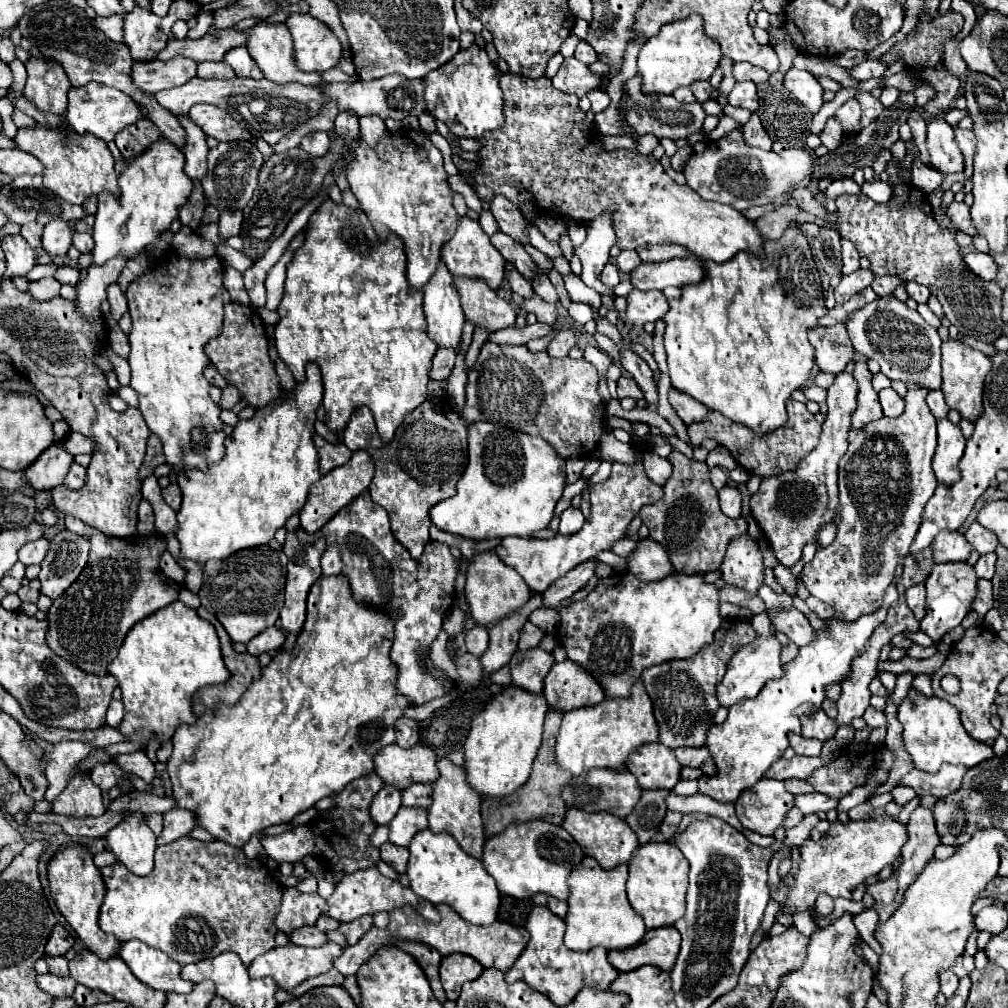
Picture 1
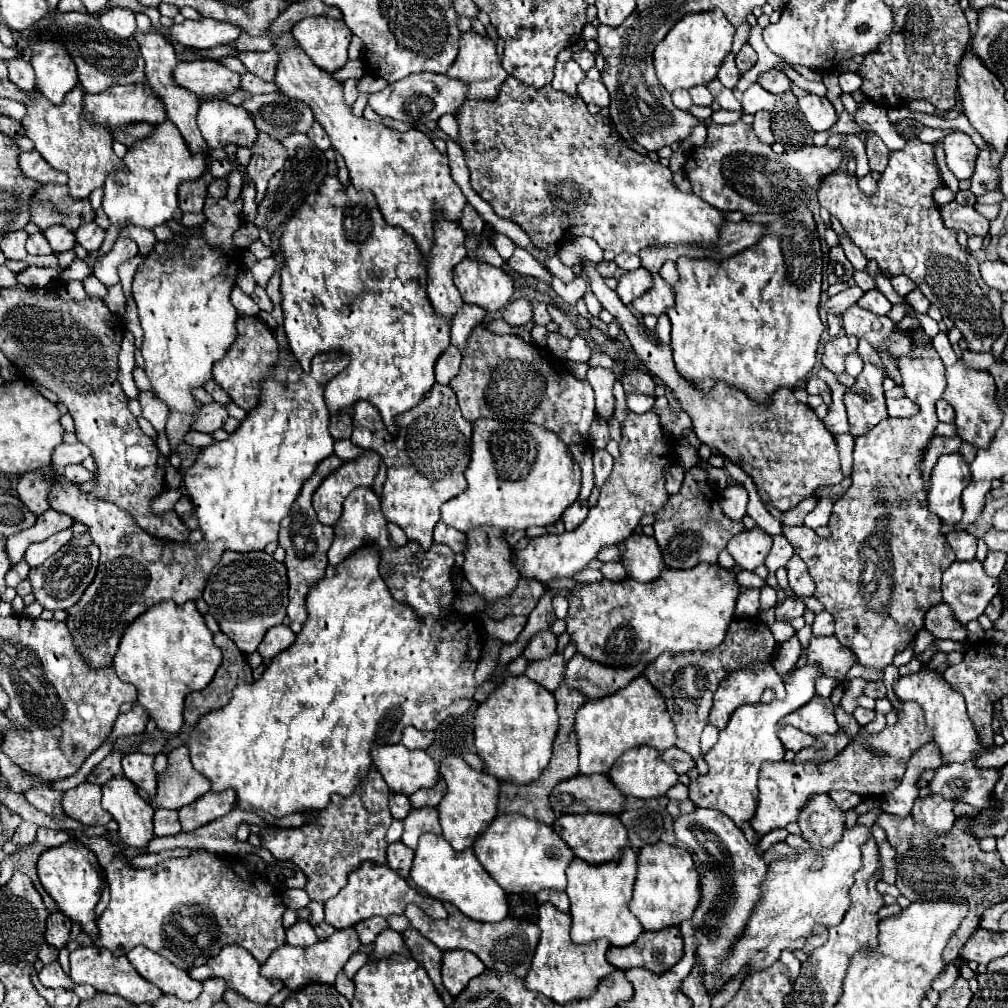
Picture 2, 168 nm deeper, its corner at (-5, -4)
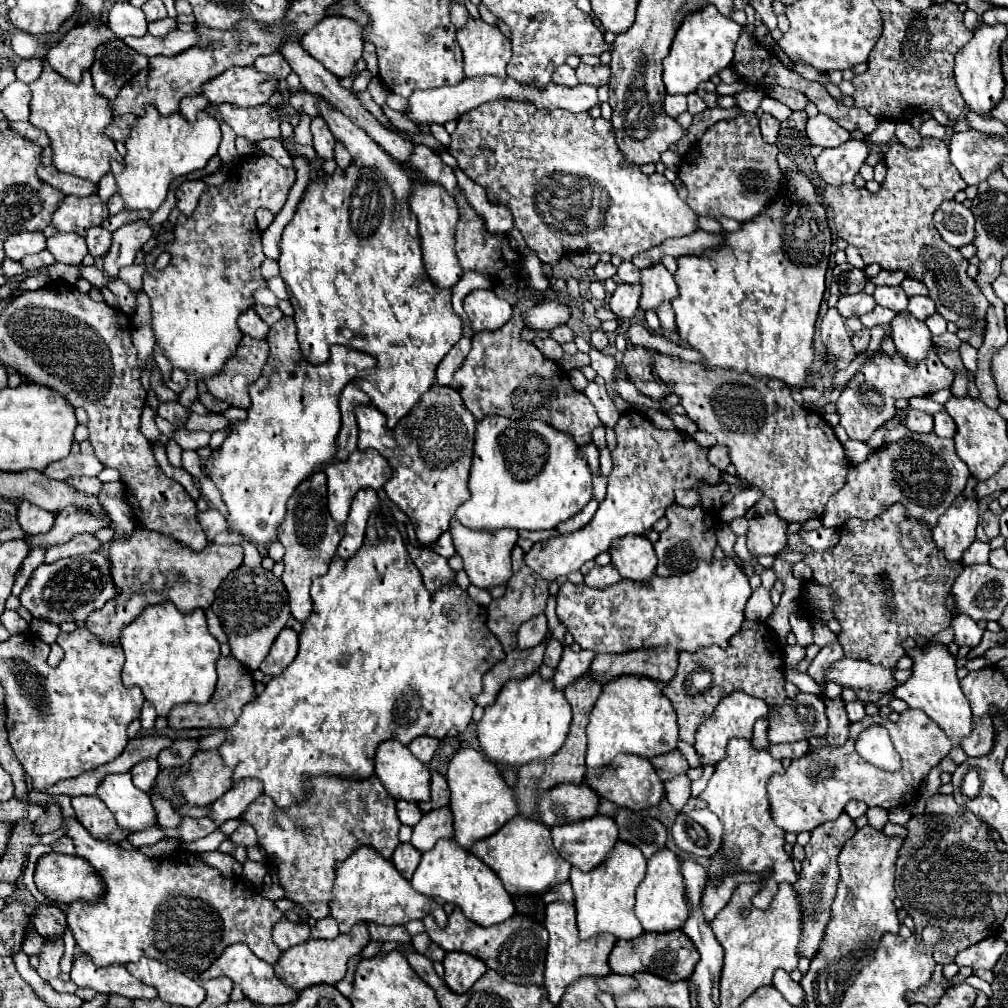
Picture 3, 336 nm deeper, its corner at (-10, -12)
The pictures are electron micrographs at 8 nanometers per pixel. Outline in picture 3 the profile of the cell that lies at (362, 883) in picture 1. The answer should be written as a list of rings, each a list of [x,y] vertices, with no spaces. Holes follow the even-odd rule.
[[[370,845],[358,847],[352,857],[340,861],[336,865],[336,879],[330,899],[330,915],[338,921],[340,931],[348,933],[350,927],[358,921],[374,921],[380,925],[404,925],[412,919],[424,919],[424,915],[434,915],[440,927],[446,927],[444,909],[432,899],[416,893],[390,859],[378,855]]]

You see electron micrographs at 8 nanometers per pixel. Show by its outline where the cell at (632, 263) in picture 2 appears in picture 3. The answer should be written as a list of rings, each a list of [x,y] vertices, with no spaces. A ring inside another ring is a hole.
[[[624,261],[622,265],[618,267],[618,277],[622,283],[628,283],[630,285],[640,283],[641,271],[638,271],[630,261]]]

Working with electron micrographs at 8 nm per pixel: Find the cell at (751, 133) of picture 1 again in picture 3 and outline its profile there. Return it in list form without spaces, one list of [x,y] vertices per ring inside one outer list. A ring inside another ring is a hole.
[[[764,113],[760,117],[760,131],[762,131],[762,137],[768,141],[768,143],[776,143],[776,135],[778,135],[778,129],[780,129],[780,121],[774,119],[772,115]]]

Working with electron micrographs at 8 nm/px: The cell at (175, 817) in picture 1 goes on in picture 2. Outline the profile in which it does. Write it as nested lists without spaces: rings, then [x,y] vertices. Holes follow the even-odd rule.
[[[223,791],[223,793],[205,793],[195,803],[179,809],[179,823],[183,831],[195,831],[213,819],[219,819],[227,815],[235,805],[235,793]]]

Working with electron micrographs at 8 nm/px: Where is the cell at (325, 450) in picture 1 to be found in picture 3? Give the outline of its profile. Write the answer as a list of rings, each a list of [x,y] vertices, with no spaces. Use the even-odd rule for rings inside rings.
[[[316,471],[308,479],[304,479],[304,483],[296,487],[292,499],[288,499],[288,515],[284,517],[284,523],[280,523],[278,531],[278,541],[286,549],[282,557],[284,561],[282,583],[286,585],[286,591],[290,595],[290,611],[294,619],[302,623],[308,619],[312,611],[310,599],[312,577],[324,575],[328,571],[328,561],[334,557],[340,539],[342,539],[340,525],[334,519],[330,519],[326,507],[326,475],[322,471]]]

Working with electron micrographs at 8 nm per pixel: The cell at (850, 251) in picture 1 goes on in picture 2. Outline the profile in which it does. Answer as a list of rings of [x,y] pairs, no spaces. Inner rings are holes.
[[[853,271],[853,281],[855,281],[863,291],[875,289],[875,281],[873,281],[873,277],[867,275],[865,271]]]

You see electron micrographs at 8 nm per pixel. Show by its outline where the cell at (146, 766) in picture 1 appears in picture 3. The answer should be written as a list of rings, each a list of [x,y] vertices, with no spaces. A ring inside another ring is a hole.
[[[146,759],[146,761],[140,761],[138,765],[132,767],[132,779],[134,779],[134,785],[140,789],[140,791],[150,791],[152,789],[152,783],[158,775],[158,761],[156,759]]]

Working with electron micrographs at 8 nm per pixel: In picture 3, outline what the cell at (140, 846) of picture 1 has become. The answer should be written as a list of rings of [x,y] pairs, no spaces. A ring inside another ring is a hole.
[[[130,773],[108,775],[96,795],[110,807],[122,829],[134,833],[156,825],[156,811],[150,795],[134,787]]]

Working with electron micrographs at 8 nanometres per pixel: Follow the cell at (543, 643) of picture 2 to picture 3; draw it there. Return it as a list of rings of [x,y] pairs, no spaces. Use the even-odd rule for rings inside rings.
[[[550,637],[550,639],[546,641],[544,665],[548,665],[548,667],[558,667],[558,663],[560,663],[560,657],[562,657],[562,651],[564,651],[562,643],[560,643],[560,641],[556,641],[554,637]]]

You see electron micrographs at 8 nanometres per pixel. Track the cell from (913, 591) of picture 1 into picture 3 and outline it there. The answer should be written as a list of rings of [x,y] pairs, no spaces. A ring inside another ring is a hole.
[[[958,615],[952,619],[952,629],[956,633],[954,643],[956,645],[968,645],[968,647],[976,647],[982,639],[982,629],[976,625],[976,621],[968,619],[968,615]]]

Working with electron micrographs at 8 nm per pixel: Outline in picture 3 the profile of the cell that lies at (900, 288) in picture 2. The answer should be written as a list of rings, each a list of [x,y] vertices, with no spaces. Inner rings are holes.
[[[908,277],[908,279],[902,283],[902,289],[906,291],[908,297],[914,297],[914,295],[928,295],[928,289],[924,287],[924,283],[920,283],[918,279],[912,279],[912,277]]]

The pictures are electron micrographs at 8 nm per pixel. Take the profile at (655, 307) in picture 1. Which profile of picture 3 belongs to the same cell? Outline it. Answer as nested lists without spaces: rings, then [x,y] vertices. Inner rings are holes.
[[[662,263],[642,269],[640,285],[642,285],[642,297],[640,297],[642,309],[656,309],[660,303],[672,301],[678,295],[674,275]]]

